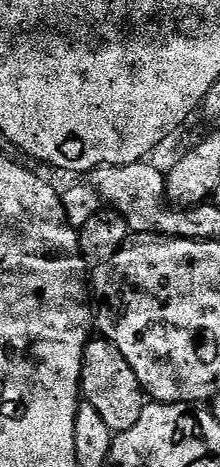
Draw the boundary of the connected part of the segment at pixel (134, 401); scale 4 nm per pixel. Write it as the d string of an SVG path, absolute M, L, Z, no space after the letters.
M104 338L90 339L89 344L85 347L81 363L81 395L84 403L95 406L95 411L102 416L103 422L107 422L107 426L111 426L114 434L131 430L131 426L135 426L135 422L139 422L139 414L143 414L147 403L147 397L144 390L141 389L139 378L135 378L135 370L131 370L131 366L127 366L127 358L123 358L123 354L119 354L119 350L115 350L115 346Z

